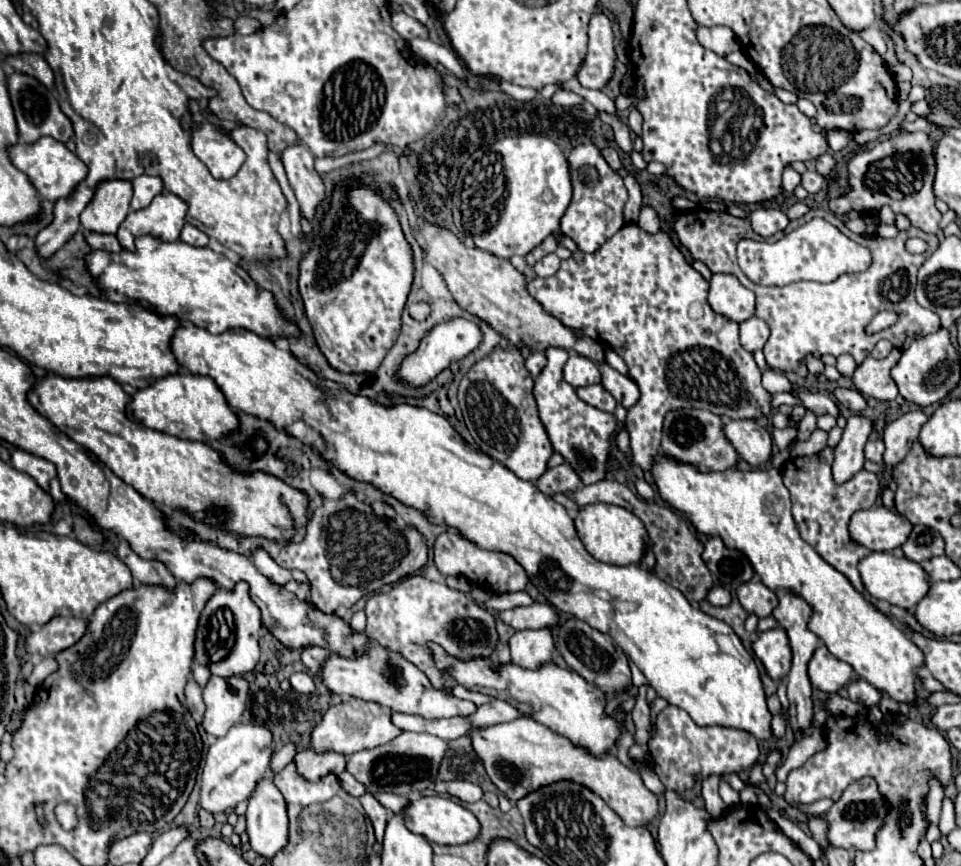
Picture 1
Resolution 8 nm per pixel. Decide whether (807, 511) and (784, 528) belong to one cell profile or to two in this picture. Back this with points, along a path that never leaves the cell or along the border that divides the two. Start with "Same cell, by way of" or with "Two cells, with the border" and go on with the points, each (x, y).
Two cells, with the border (781, 469), (784, 484), (791, 494), (792, 514), (802, 540), (808, 542), (832, 568), (844, 574), (849, 580)

